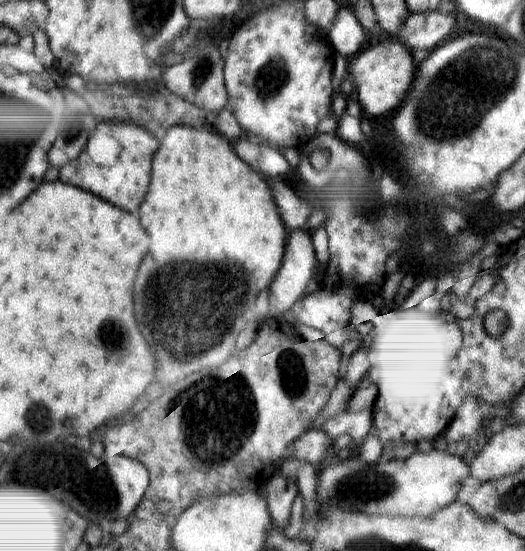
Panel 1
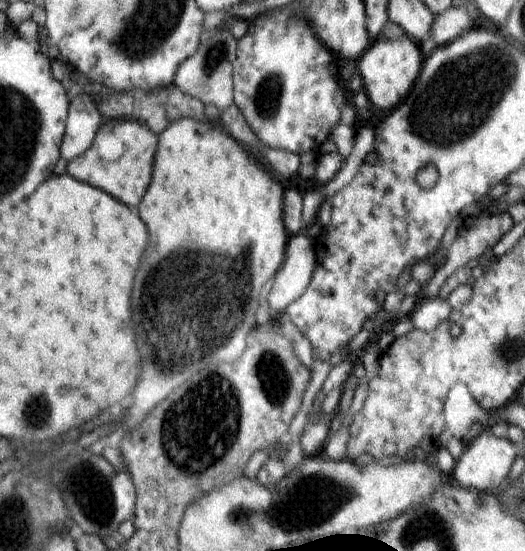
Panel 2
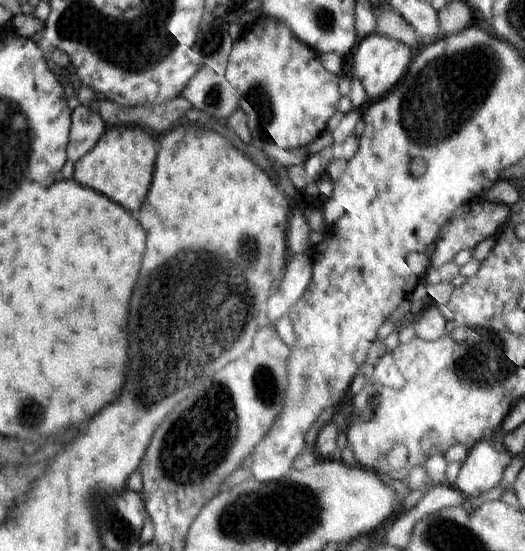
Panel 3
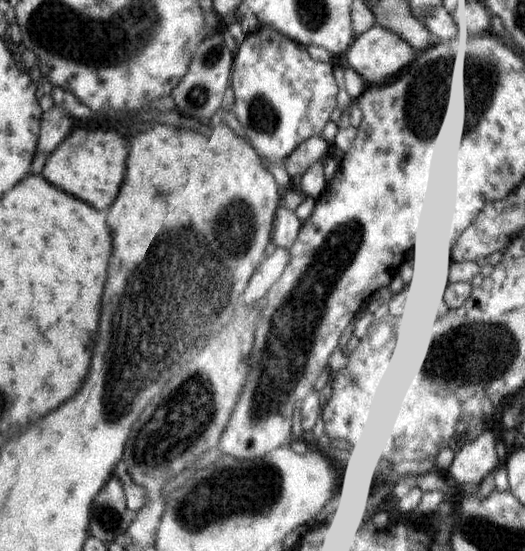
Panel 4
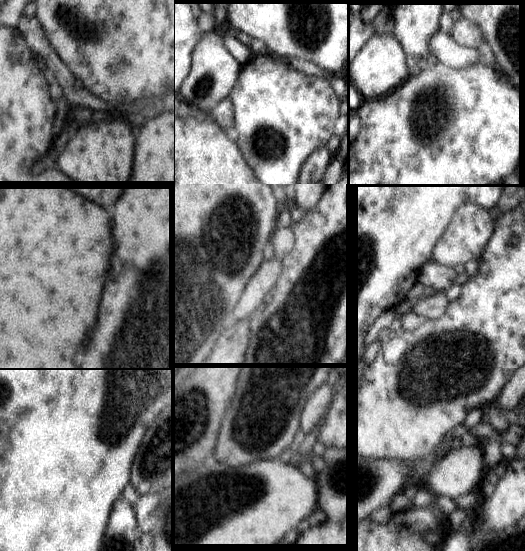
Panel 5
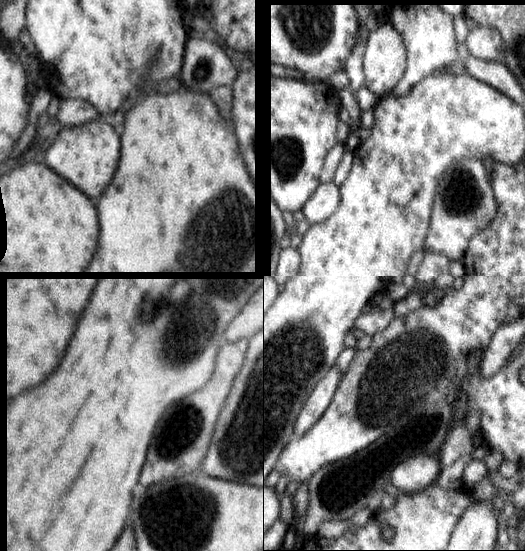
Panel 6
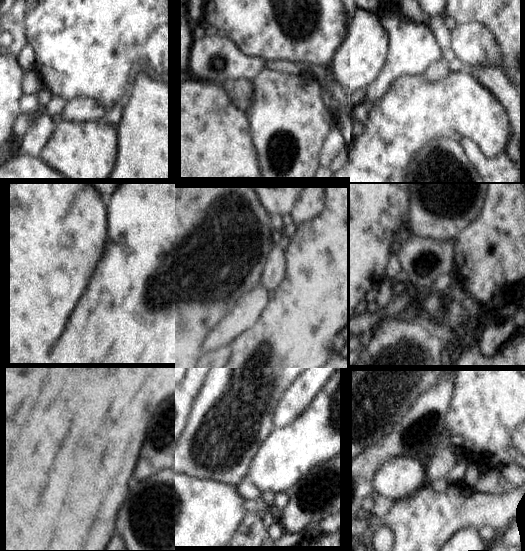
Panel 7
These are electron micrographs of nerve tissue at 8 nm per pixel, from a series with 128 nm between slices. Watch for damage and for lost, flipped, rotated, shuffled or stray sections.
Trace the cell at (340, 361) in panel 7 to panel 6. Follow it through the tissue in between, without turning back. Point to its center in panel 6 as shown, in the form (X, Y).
(314, 409)

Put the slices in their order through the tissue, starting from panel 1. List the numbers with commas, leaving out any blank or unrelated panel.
1, 2, 3, 4, 5, 6, 7

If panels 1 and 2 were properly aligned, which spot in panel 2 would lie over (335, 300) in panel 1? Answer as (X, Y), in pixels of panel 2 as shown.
(343, 296)

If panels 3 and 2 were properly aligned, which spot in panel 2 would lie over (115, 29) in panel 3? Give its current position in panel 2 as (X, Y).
(108, 22)

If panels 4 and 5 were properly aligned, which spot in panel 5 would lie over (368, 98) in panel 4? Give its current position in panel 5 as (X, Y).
(367, 114)

